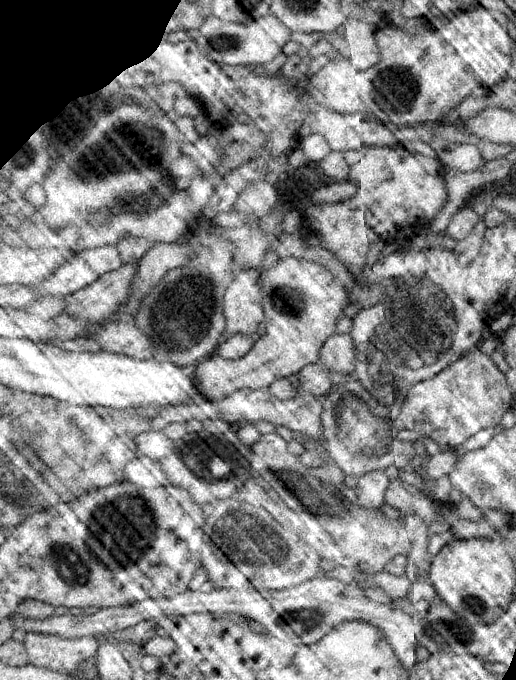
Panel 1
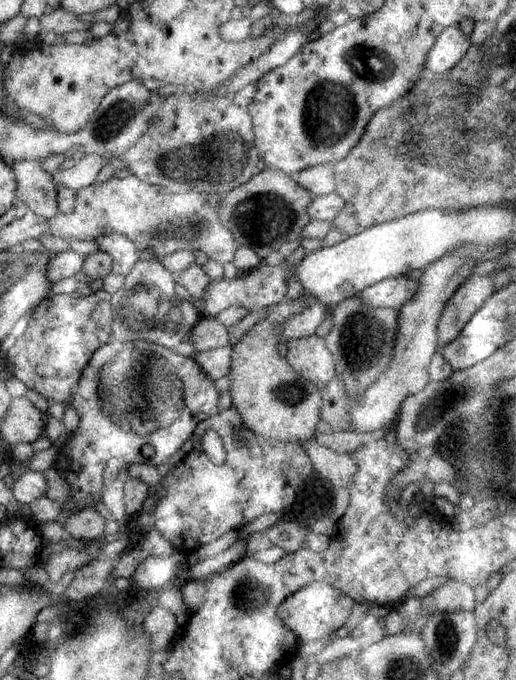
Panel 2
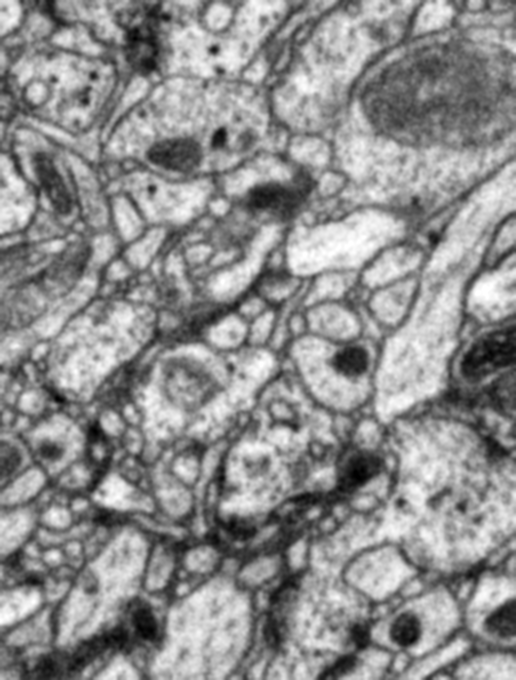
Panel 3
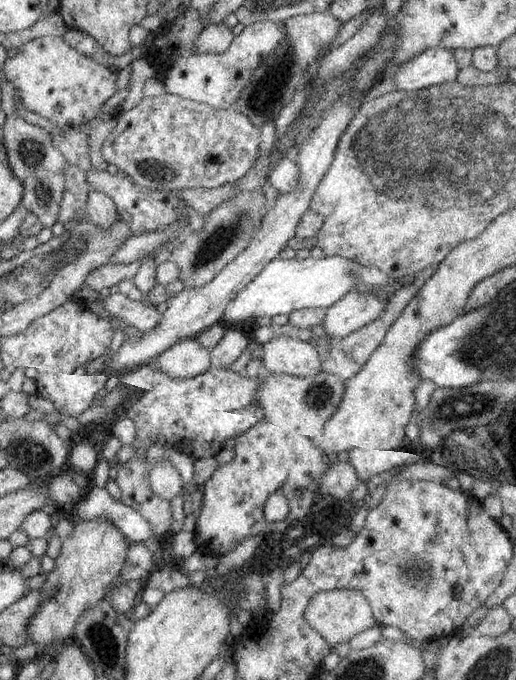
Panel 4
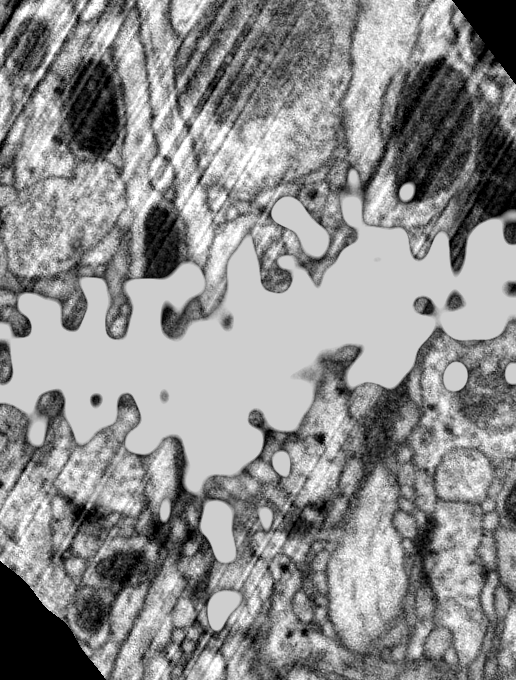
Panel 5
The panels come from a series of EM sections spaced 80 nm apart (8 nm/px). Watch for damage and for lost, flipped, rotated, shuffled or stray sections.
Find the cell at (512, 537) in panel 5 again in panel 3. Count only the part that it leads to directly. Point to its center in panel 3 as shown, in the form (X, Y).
(369, 667)

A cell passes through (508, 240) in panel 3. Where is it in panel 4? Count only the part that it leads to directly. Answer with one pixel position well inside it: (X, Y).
(486, 292)

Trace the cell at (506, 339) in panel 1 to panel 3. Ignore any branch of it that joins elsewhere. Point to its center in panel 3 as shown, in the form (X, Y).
(58, 440)

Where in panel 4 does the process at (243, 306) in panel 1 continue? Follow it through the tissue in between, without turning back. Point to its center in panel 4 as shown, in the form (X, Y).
(283, 355)

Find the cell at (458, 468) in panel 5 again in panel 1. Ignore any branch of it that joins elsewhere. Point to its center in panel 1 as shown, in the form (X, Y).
(345, 85)

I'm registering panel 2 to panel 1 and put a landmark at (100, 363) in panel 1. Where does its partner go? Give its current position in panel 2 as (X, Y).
(419, 258)

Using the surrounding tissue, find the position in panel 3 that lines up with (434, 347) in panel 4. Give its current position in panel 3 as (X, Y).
(468, 290)

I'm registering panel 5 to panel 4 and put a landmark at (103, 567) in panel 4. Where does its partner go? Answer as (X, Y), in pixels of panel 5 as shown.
(262, 602)

